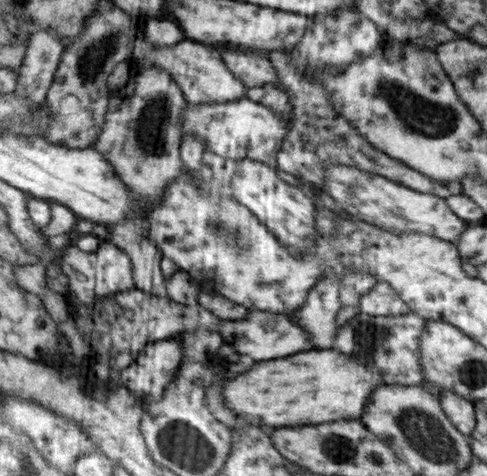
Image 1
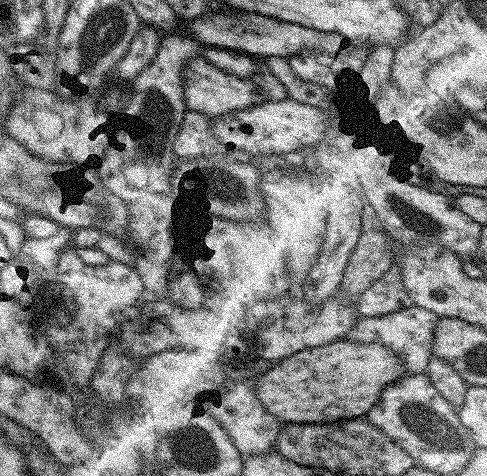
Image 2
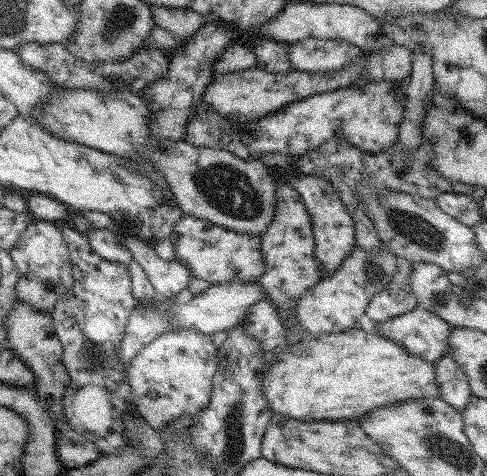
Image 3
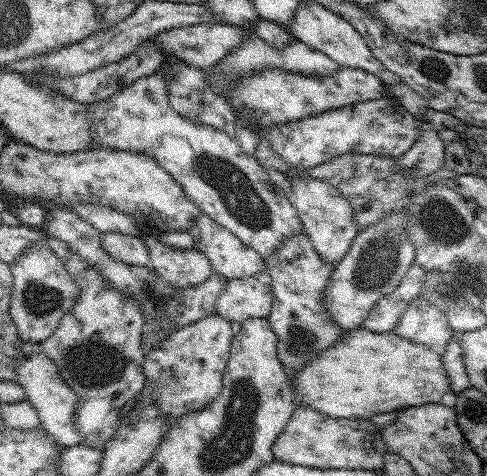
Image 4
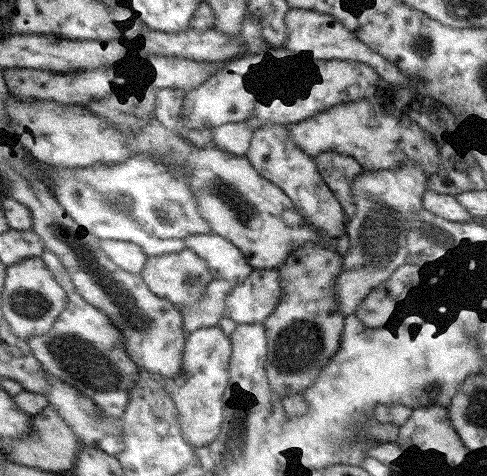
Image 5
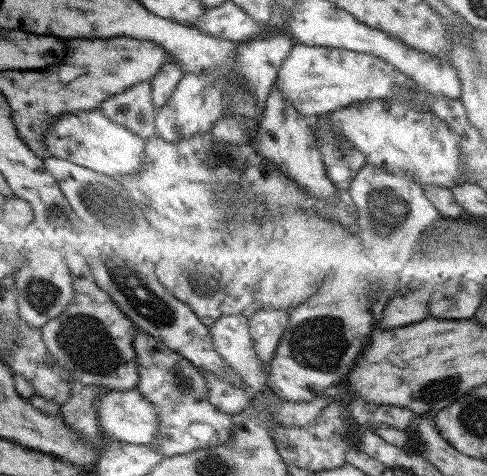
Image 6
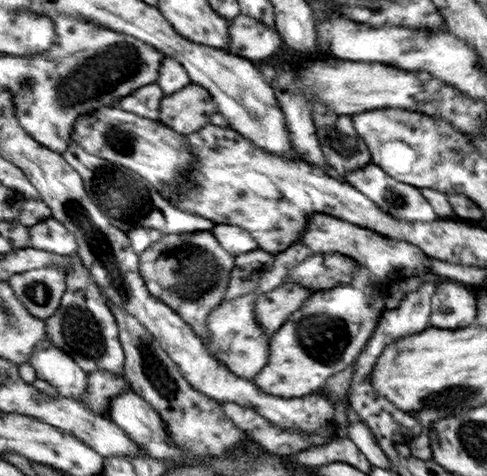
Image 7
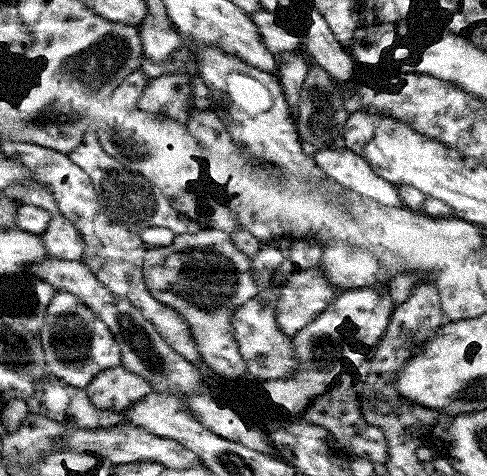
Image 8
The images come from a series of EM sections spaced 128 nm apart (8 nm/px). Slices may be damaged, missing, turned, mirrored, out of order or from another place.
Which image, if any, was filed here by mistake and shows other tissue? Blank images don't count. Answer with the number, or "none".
none

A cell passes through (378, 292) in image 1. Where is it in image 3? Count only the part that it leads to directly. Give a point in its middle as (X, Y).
(399, 298)

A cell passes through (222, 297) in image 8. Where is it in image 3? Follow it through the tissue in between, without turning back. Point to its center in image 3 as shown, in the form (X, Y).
(169, 279)

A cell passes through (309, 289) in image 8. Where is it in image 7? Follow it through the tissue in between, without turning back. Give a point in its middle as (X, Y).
(274, 306)

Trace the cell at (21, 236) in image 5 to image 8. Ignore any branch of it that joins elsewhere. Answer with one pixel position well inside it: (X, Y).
(63, 239)

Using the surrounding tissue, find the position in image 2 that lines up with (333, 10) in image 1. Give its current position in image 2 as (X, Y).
(325, 20)

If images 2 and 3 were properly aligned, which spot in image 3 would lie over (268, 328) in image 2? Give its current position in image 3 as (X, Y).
(254, 322)

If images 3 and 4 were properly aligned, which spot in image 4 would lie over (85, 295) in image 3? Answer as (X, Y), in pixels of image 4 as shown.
(88, 307)

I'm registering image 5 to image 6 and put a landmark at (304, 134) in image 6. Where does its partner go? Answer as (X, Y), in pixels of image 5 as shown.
(298, 136)

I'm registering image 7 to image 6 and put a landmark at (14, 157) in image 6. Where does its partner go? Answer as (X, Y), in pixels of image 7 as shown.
(29, 151)

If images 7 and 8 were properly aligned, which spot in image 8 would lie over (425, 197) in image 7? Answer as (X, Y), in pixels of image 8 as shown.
(408, 194)

